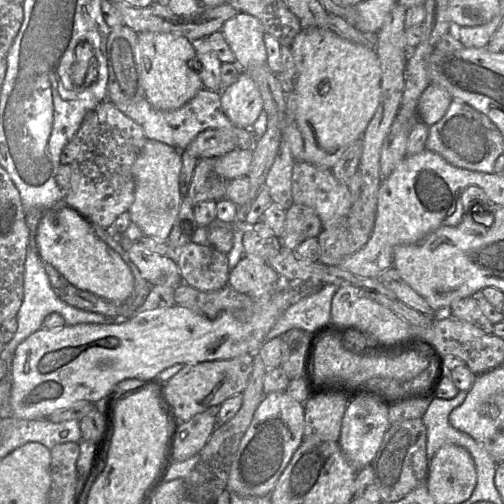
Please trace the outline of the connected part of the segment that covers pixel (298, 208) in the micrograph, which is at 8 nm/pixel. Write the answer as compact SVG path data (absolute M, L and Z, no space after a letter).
M294 203L286 211L285 229L280 238L282 247L295 251L306 239L317 238L321 230L322 223L316 212L305 205Z

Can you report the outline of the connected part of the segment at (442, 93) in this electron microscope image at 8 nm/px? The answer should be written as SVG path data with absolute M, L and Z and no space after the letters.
M430 83L418 102L418 118L427 126L438 122L446 113L453 98L438 84Z

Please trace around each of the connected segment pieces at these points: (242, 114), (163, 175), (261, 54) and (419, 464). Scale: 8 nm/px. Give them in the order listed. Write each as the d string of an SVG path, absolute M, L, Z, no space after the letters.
M244 70L236 82L220 92L223 112L237 127L250 129L264 111L260 91Z
M147 139L132 166L135 197L128 210L132 223L140 228L144 236L167 241L182 202L179 183L181 169L181 150Z
M237 13L224 23L221 32L242 69L266 64L266 32L259 19L247 13Z
M422 418L404 420L390 426L371 463L382 502L398 501L412 490L426 484L429 471L426 447L427 428Z

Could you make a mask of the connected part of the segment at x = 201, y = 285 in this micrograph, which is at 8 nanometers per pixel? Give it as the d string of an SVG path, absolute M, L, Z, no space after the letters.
M187 243L176 251L176 264L183 283L200 291L215 291L228 285L227 254L212 246Z

